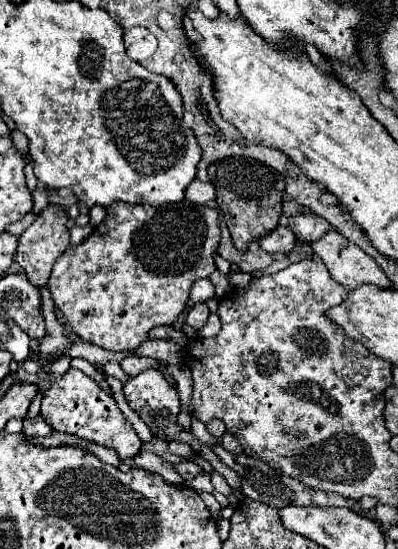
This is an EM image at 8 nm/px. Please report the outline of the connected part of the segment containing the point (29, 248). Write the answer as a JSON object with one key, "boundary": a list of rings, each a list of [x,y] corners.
{"boundary":[[[47,206],[37,220],[19,236],[19,248],[17,248],[17,262],[19,266],[25,270],[29,282],[33,286],[37,286],[39,290],[47,284],[53,264],[57,262],[57,258],[71,246],[69,240],[69,230],[67,230],[67,214],[63,208],[59,206]]]}

